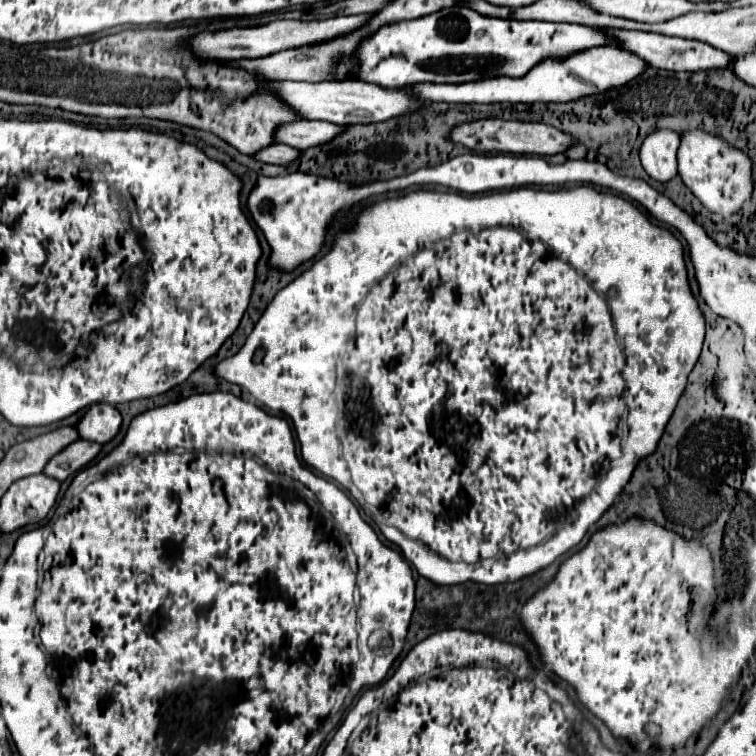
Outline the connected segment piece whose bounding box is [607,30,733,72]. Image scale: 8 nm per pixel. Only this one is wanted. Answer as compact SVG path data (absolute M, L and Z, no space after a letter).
M607 30L621 42L623 50L635 52L645 62L649 62L655 68L673 70L673 72L701 72L701 70L725 70L733 62L733 56L717 50L705 42L699 40L687 40L687 38L673 38L663 34L649 34L649 32L635 32L635 30Z

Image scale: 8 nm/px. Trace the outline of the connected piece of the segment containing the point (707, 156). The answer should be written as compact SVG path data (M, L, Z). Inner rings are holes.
M691 130L681 136L679 176L683 178L685 186L691 188L691 192L701 200L701 204L715 214L731 216L743 206L743 202L751 196L751 188L753 188L751 170L753 164L749 156L729 146L719 136L711 136L701 130Z

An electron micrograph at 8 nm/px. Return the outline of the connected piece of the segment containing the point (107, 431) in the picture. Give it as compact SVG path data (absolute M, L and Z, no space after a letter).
M95 404L85 412L81 422L77 424L77 430L85 440L107 444L119 434L121 422L121 414L115 406Z

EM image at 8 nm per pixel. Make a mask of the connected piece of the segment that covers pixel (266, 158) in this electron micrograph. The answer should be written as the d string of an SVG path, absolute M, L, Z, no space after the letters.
M271 144L271 146L267 146L255 154L255 158L261 162L281 164L281 166L291 164L293 160L297 160L297 156L301 156L301 152L293 146L287 146L287 144Z

